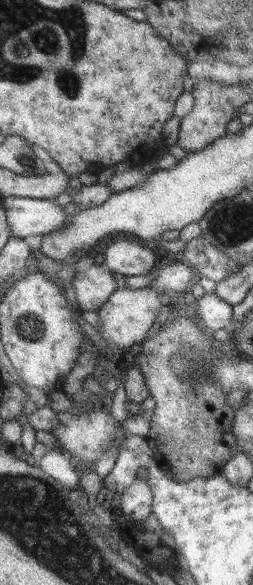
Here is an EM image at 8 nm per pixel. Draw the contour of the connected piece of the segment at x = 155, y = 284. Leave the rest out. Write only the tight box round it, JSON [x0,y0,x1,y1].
[147,260,201,294]

